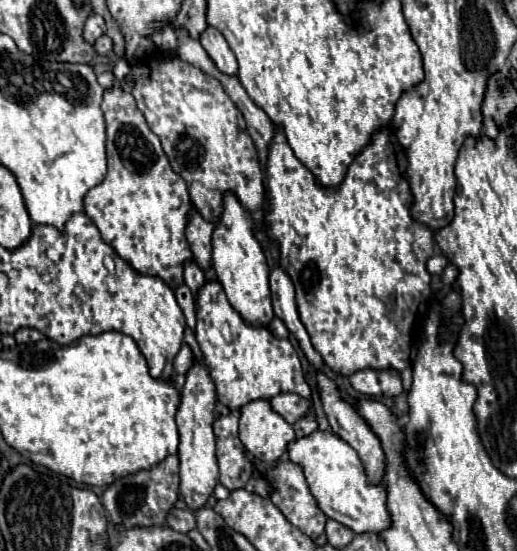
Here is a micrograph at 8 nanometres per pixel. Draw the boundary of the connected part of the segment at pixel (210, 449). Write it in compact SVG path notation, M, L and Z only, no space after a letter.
M193 358L193 364L191 368L187 370L185 374L185 386L183 386L183 392L181 392L181 404L177 408L177 428L179 428L179 476L181 476L181 484L179 484L179 490L181 490L181 496L185 500L185 504L191 508L191 510L199 510L205 506L207 498L213 494L213 488L217 484L217 460L215 460L215 434L213 434L213 420L215 420L215 384L209 376L209 368L205 364L205 360L197 360Z

